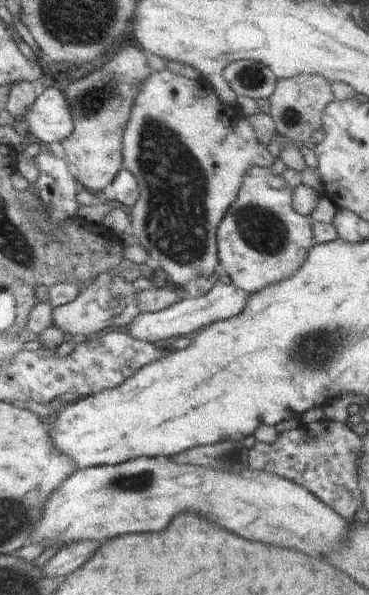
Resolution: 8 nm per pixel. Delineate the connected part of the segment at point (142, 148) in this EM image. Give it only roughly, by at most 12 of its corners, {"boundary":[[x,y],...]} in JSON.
{"boundary":[[168,69],[121,138],[136,242],[172,283],[208,278],[252,167],[238,104]]}

